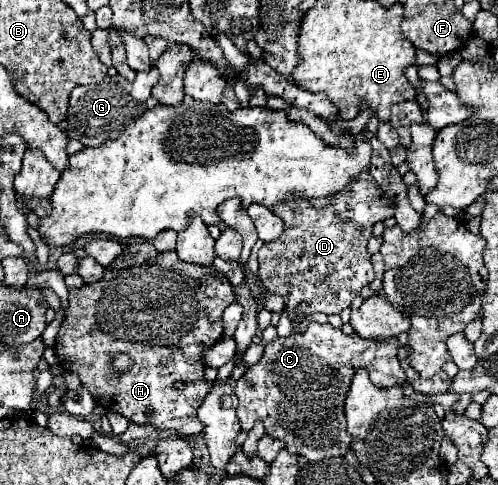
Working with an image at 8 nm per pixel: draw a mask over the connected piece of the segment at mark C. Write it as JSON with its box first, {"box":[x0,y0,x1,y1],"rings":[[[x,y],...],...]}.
{"box":[234,323,406,461],"rings":[[[310,323],[304,333],[276,337],[264,347],[262,359],[248,367],[236,381],[234,391],[240,399],[236,413],[242,431],[248,433],[254,421],[262,421],[266,433],[274,439],[282,439],[292,455],[304,455],[308,461],[342,457],[352,441],[346,433],[344,397],[358,367],[368,371],[376,387],[406,383],[396,337],[388,341],[364,339],[356,333],[346,335],[330,323]]]}

